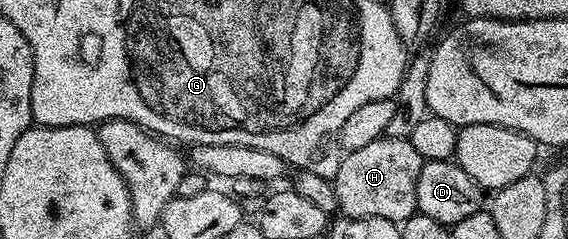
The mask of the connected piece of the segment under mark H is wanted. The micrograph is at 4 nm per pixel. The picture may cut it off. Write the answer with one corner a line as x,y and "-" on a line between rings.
387,135
374,139
374,143
362,147
359,151
344,153
334,178
340,213
345,218
372,217
403,223
415,217
418,203
418,179
424,160
414,151
408,139
394,139

